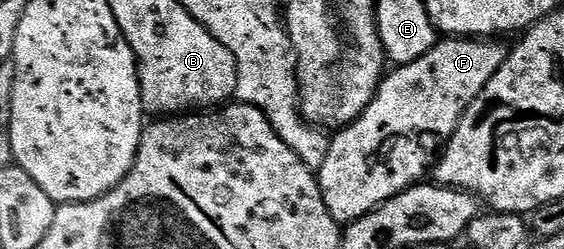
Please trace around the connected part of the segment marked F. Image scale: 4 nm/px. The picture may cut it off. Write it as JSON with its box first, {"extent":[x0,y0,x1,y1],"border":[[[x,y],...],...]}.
{"extent":[318,37,509,225],"border":[[[444,37],[437,41],[434,49],[430,49],[430,53],[418,57],[418,61],[397,66],[395,69],[389,70],[387,74],[381,78],[380,87],[377,89],[376,95],[370,101],[367,109],[352,122],[351,127],[337,130],[335,134],[331,136],[332,144],[330,145],[330,153],[326,153],[326,161],[322,161],[322,169],[318,172],[320,192],[326,201],[326,209],[330,209],[330,217],[334,217],[336,223],[347,225],[356,219],[362,218],[363,215],[370,214],[371,211],[375,211],[376,208],[381,207],[386,201],[393,199],[398,193],[402,193],[410,187],[417,186],[417,184],[423,180],[420,178],[422,178],[427,171],[429,174],[430,168],[438,158],[438,152],[447,144],[448,138],[456,132],[456,126],[460,123],[460,118],[464,116],[468,106],[475,101],[478,93],[482,93],[482,89],[488,84],[490,77],[494,77],[494,73],[498,73],[498,69],[506,61],[509,48],[507,46],[503,47],[500,43],[503,42]]]}

